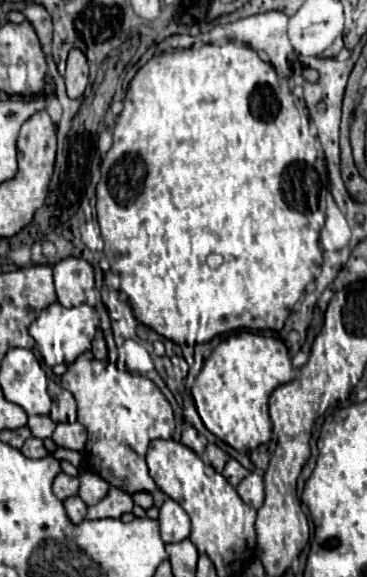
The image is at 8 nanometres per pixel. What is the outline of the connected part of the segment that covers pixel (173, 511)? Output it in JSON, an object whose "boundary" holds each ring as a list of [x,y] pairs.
{"boundary":[[[174,499],[164,501],[164,505],[160,507],[158,523],[164,543],[178,543],[188,539],[190,535],[190,519]]]}

